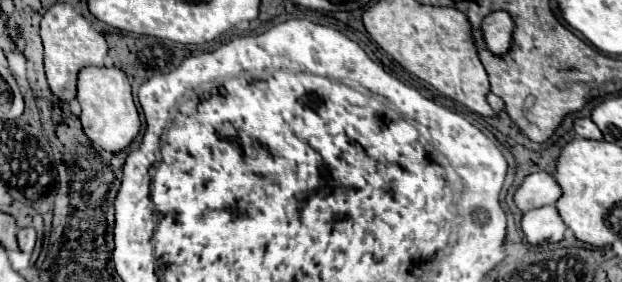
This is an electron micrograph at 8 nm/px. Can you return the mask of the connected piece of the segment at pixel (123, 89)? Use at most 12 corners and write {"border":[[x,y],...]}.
{"border":[[85,68],[79,120],[113,154],[139,134],[131,84],[119,68]]}

